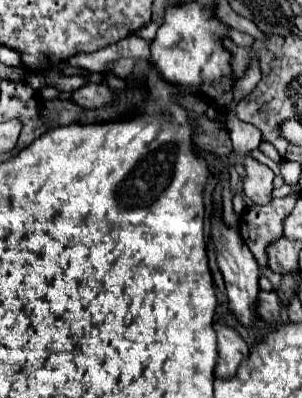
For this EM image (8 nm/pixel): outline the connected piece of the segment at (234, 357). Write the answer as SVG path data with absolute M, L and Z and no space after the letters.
M215 324L215 334L217 334L217 352L219 360L215 364L215 376L217 378L229 378L235 374L235 368L247 356L247 342L241 338L241 334L227 326L227 324Z

